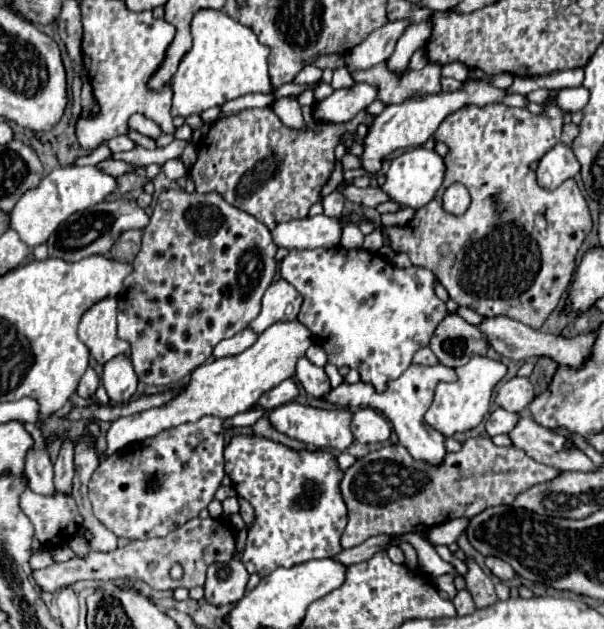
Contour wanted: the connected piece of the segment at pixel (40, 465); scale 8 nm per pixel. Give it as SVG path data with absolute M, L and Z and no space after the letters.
M26 424L26 430L36 438L36 450L30 450L28 452L28 458L26 458L26 478L28 478L28 488L36 494L44 494L44 496L50 496L56 492L54 488L54 472L52 472L52 462L50 462L50 456L48 456L48 450L44 446L44 438L42 438L42 432L38 426L32 426L32 424Z

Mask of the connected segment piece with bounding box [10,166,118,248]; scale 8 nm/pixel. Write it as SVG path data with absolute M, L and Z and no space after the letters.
M68 166L68 168L56 168L46 178L42 178L40 186L36 190L28 190L24 194L14 210L10 212L10 226L18 232L24 244L30 248L38 244L46 244L50 234L56 230L60 222L64 222L70 214L78 210L86 210L104 198L108 198L118 188L118 182L114 176L102 172L96 166Z

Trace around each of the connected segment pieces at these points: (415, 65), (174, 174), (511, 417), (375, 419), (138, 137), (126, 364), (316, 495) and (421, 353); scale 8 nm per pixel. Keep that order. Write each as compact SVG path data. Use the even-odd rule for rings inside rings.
M420 46L420 48L412 54L412 58L410 58L410 68L412 68L412 70L420 70L420 68L424 68L426 64L428 64L426 46Z
M179 158L167 161L162 166L162 170L164 171L165 175L171 180L177 180L180 177L185 176L186 174L186 168Z
M496 408L486 420L486 432L490 436L508 434L508 432L514 430L518 420L520 420L520 414L512 414L512 412L506 412L504 408Z
M360 408L352 416L352 434L358 442L386 442L390 438L390 422L372 408Z
M130 129L127 136L131 140L133 140L138 146L142 146L144 148L151 149L151 150L154 148L157 148L156 142L154 139L144 136L139 132L136 132L135 130Z
M116 356L104 364L102 384L112 402L126 402L132 398L138 386L138 378L132 370L132 362L128 356Z
M234 436L230 446L224 450L224 464L224 470L230 476L236 492L254 506L254 522L248 528L246 550L242 554L242 562L250 574L264 578L278 566L294 566L296 562L306 562L308 558L332 558L342 552L340 536L348 524L348 508L340 492L344 472L338 468L338 462L332 454L292 450L262 436ZM270 480L278 484L278 494L274 496L266 494L266 482Z
M426 346L426 348L420 348L416 354L414 354L414 364L420 364L420 366L436 366L440 364L438 358L434 356L434 352Z

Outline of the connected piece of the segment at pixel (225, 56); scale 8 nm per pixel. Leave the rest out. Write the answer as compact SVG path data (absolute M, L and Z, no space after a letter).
M200 10L192 20L192 48L184 54L172 76L172 116L188 118L200 114L212 106L222 106L226 100L240 98L244 94L270 92L272 84L268 78L268 46L260 44L256 34L248 26L230 18L220 10Z

